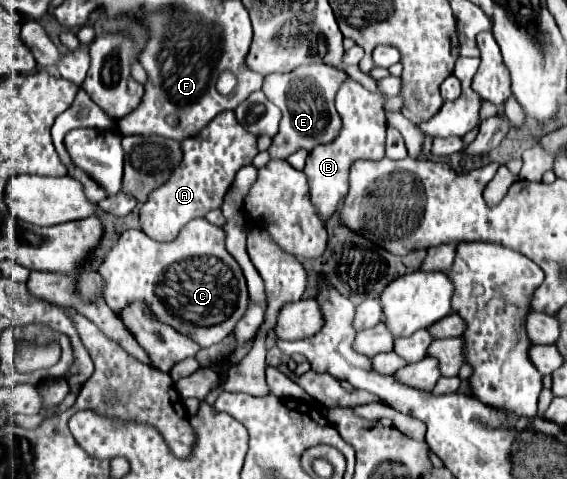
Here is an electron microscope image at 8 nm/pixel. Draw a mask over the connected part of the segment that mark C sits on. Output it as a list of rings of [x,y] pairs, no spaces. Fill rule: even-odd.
[[[207,219],[189,221],[169,243],[155,241],[141,229],[129,229],[97,271],[105,279],[105,301],[115,315],[133,301],[143,301],[155,319],[191,337],[199,347],[221,343],[249,303],[243,271],[225,249],[225,231]]]

